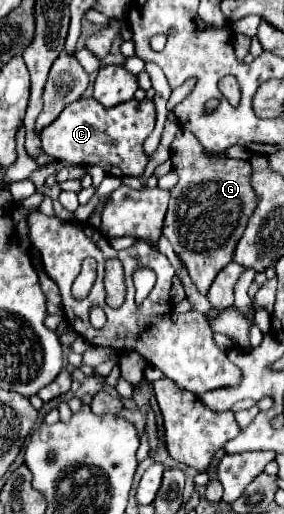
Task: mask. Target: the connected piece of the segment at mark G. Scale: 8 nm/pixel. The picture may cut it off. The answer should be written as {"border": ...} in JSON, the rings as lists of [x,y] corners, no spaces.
{"border":[[[185,129],[177,131],[171,143],[171,161],[173,169],[179,173],[179,181],[171,189],[163,235],[171,241],[175,253],[185,263],[199,293],[207,295],[217,273],[233,261],[233,249],[259,205],[259,197],[251,185],[253,167],[249,161],[241,159],[203,157],[201,144],[193,133]]]}

